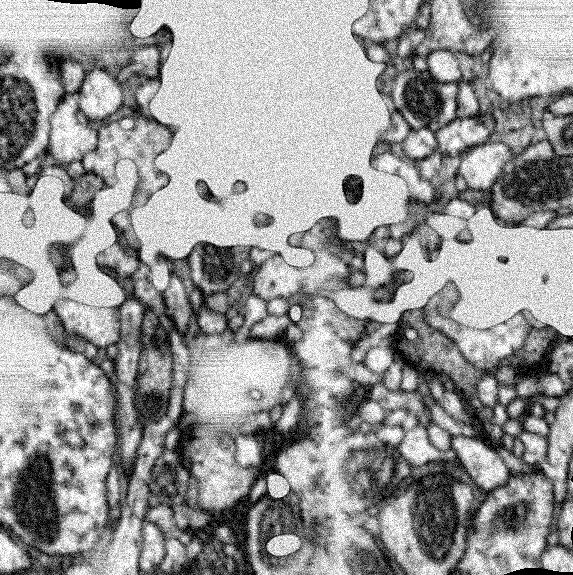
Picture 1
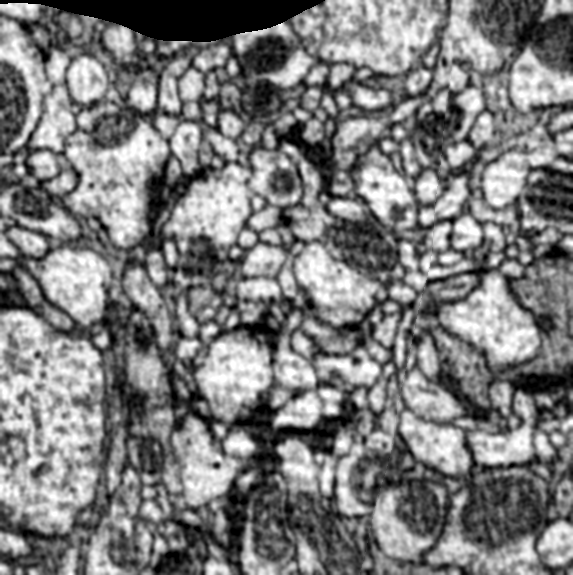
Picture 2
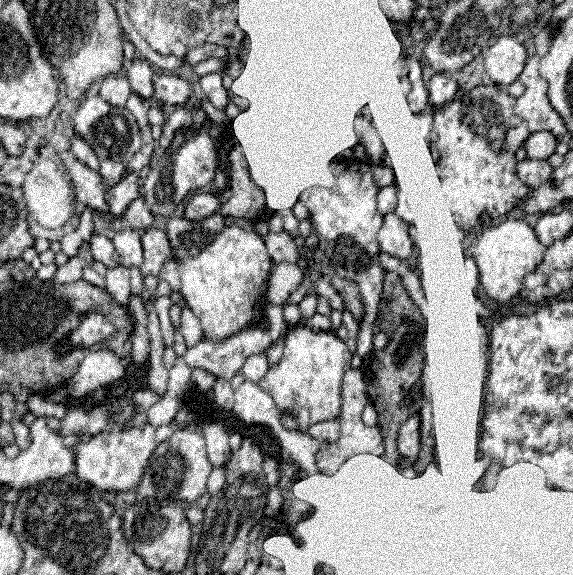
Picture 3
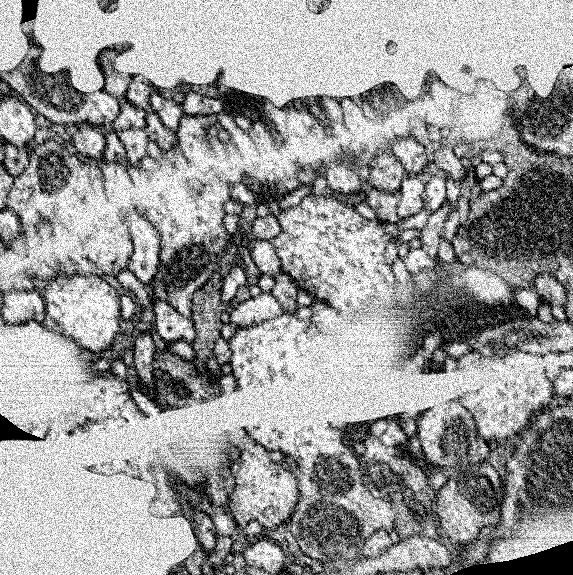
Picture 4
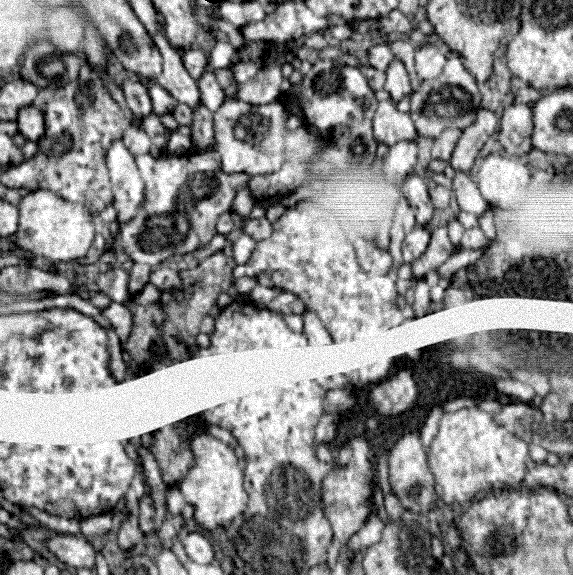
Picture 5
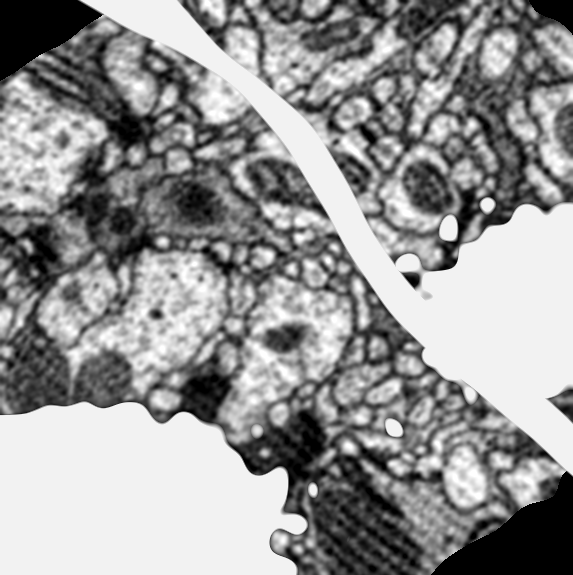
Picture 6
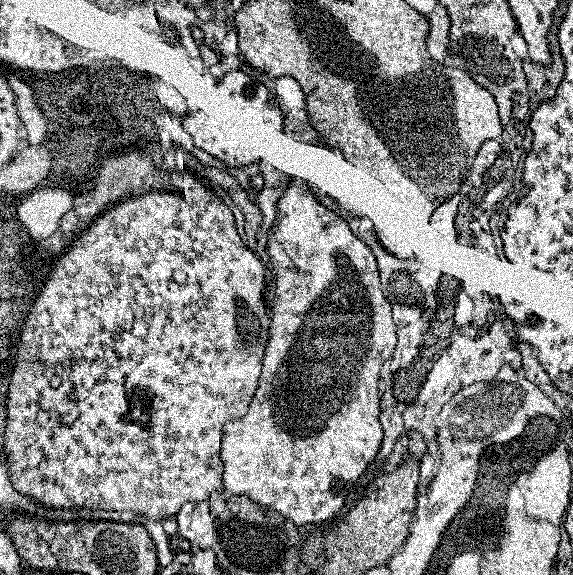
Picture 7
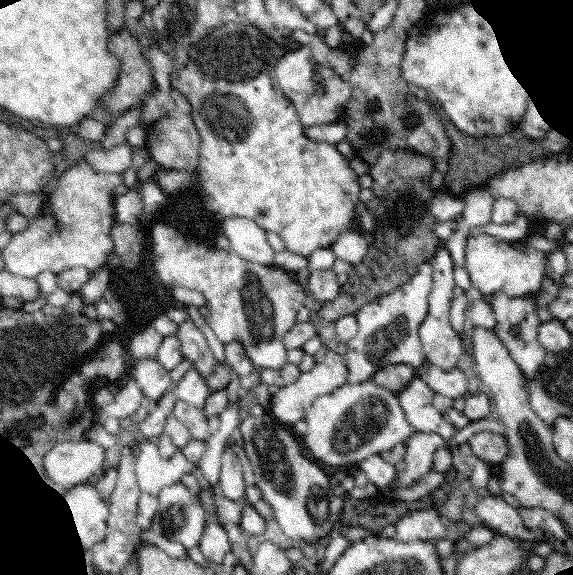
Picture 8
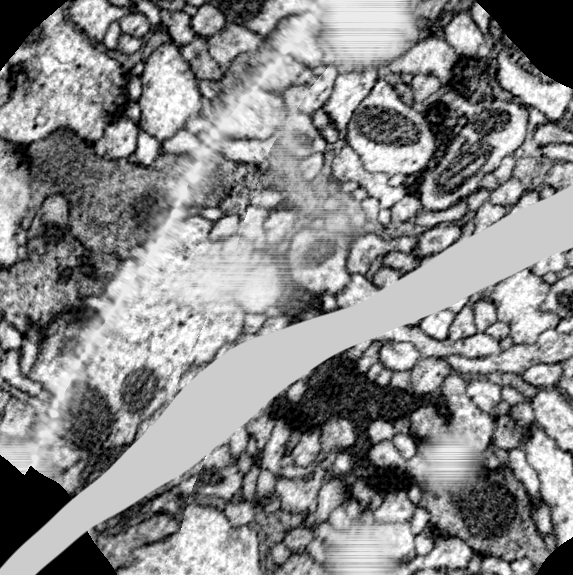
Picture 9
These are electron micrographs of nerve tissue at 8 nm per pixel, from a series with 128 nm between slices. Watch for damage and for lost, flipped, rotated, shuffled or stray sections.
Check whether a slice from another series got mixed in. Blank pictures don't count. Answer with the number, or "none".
7

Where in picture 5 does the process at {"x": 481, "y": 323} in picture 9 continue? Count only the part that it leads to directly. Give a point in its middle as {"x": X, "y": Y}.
{"x": 441, "y": 198}

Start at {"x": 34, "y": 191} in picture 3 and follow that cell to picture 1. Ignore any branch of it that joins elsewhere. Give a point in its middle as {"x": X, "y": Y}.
{"x": 482, "y": 167}

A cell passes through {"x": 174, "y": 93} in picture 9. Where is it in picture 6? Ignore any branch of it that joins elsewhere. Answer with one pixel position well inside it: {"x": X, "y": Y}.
{"x": 217, "y": 86}

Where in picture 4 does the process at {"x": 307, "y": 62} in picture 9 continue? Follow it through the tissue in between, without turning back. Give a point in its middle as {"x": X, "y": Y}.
{"x": 136, "y": 143}

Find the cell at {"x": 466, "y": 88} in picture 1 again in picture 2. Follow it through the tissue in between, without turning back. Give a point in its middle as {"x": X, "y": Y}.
{"x": 483, "y": 133}

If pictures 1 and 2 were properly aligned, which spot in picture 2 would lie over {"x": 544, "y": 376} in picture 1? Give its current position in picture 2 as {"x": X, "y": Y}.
{"x": 557, "y": 388}

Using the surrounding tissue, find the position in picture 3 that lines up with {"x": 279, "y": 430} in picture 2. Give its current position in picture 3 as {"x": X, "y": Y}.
{"x": 273, "y": 421}

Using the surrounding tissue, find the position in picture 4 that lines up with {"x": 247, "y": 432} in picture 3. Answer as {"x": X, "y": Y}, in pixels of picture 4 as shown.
{"x": 363, "y": 430}

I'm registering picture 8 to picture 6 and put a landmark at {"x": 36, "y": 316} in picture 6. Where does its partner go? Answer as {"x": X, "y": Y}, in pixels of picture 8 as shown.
{"x": 297, "y": 53}

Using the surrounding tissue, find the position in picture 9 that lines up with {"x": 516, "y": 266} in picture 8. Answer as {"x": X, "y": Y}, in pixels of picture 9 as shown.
{"x": 153, "y": 84}

